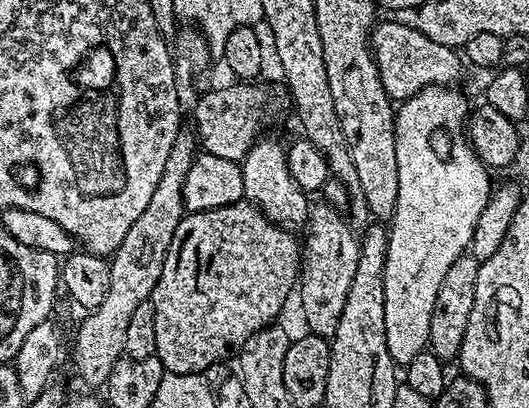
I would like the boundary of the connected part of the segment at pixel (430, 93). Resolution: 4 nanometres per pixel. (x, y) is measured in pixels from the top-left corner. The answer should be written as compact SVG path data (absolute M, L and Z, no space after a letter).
M437 86L427 88L410 99L403 101L395 109L396 113L396 157L398 158L398 202L392 212L388 228L388 249L386 250L386 266L384 267L384 297L386 298L386 346L390 350L390 358L397 366L407 366L420 352L428 348L430 334L430 314L434 314L434 298L438 298L438 290L442 286L442 278L450 270L450 266L459 256L465 255L466 249L472 243L474 226L478 226L478 217L486 210L486 202L492 197L494 180L491 180L490 169L476 157L476 152L469 144L466 135L466 125L470 115L470 104L464 101L464 96L452 86Z

